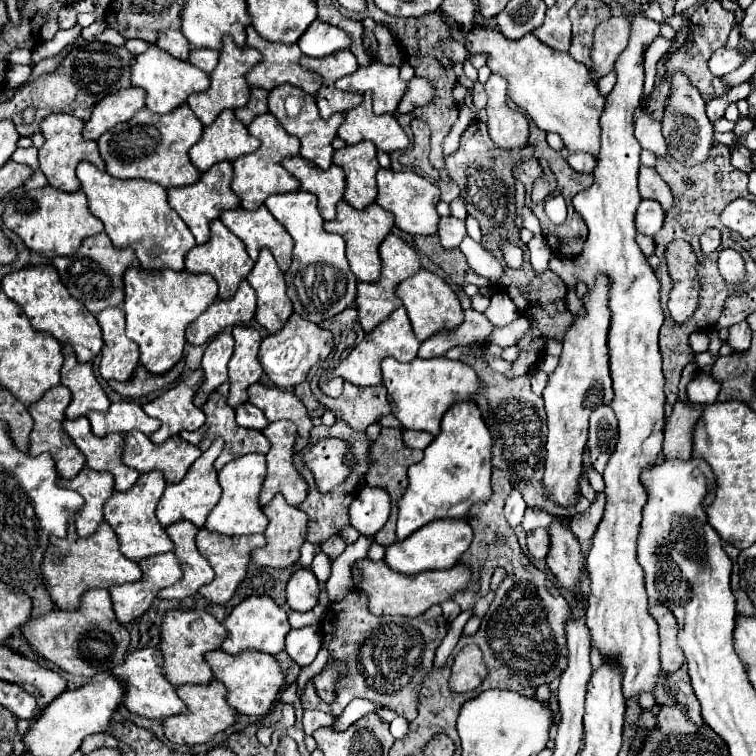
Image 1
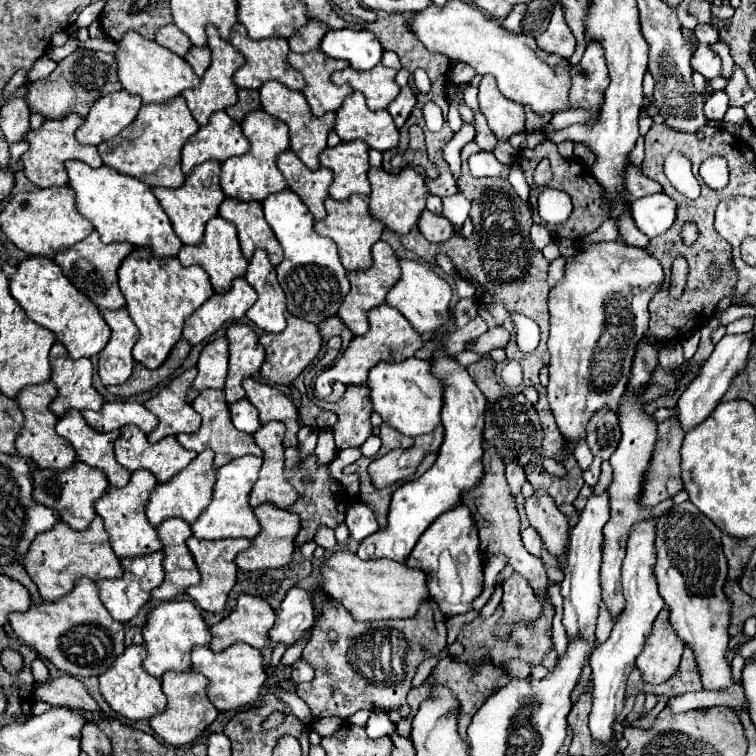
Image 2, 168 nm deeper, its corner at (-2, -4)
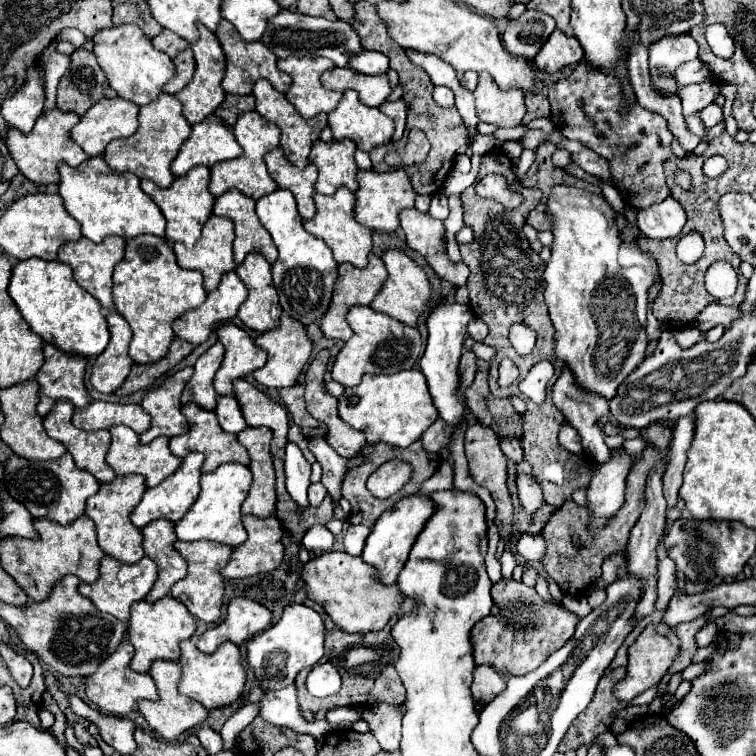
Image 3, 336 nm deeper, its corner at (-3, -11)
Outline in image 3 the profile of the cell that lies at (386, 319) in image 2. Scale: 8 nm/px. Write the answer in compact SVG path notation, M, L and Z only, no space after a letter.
M354 306L348 312L348 324L354 336L338 352L332 366L332 378L342 386L358 386L364 374L394 374L410 370L424 354L422 336L416 328L410 328L386 314L372 310L370 306Z

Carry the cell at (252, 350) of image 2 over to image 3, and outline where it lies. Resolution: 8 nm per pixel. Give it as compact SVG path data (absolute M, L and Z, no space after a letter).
M222 324L218 340L224 344L224 362L214 376L214 390L220 396L234 394L234 380L252 374L266 364L266 352L236 324Z

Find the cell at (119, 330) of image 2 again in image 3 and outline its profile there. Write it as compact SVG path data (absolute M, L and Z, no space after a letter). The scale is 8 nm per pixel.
M116 310L110 312L106 320L108 320L108 330L110 330L110 344L94 360L90 382L98 392L112 394L122 386L122 382L126 380L132 368L132 360L128 356L132 330L128 322Z

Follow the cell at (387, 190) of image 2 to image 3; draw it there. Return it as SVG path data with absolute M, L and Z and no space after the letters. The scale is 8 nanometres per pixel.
M360 170L358 172L360 190L356 192L356 220L362 226L368 226L378 232L396 232L400 228L400 210L414 208L416 190L404 170L376 172L376 170Z

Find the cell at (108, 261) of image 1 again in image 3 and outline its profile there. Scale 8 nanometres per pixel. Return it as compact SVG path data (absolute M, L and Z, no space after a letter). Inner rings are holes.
M108 236L102 244L94 244L92 240L78 240L78 242L68 242L64 244L60 250L58 250L58 260L68 264L72 270L74 270L74 280L78 282L80 288L84 288L86 292L90 292L104 308L112 310L114 308L114 296L112 296L112 272L116 268L116 264L122 260L124 256L124 250L126 250L126 242L118 236ZM84 266L90 266L90 276L86 274L82 278L82 268Z

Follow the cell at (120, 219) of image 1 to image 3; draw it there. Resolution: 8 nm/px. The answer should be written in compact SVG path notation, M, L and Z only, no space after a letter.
M90 158L86 164L80 164L76 168L62 162L58 164L58 170L58 194L62 196L68 214L80 222L82 234L92 242L102 242L106 236L120 236L128 240L140 234L166 238L166 220L162 212L154 204L154 200L144 194L144 190L140 188L140 180L134 174L116 174L106 166L102 158Z

